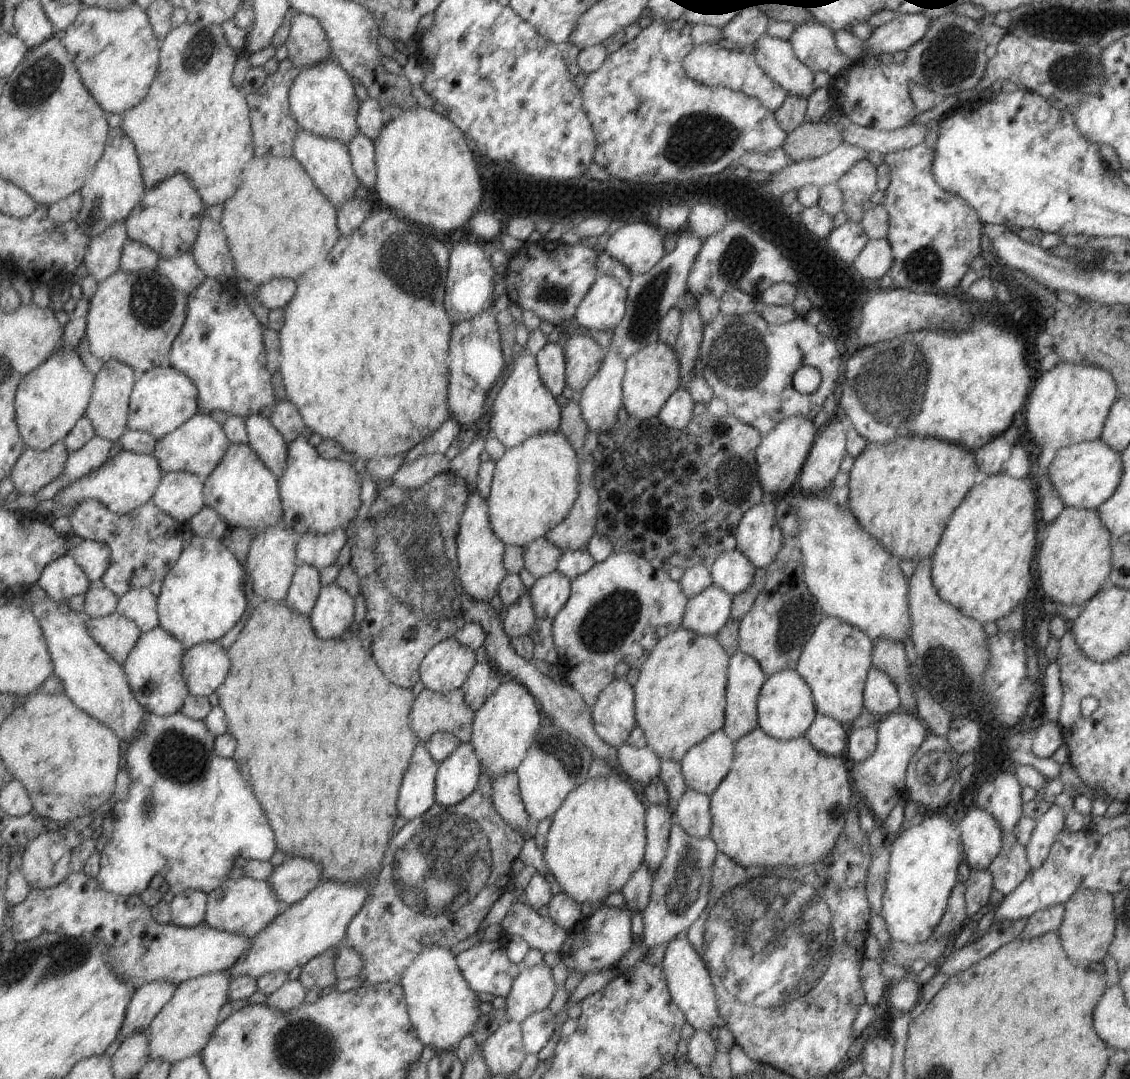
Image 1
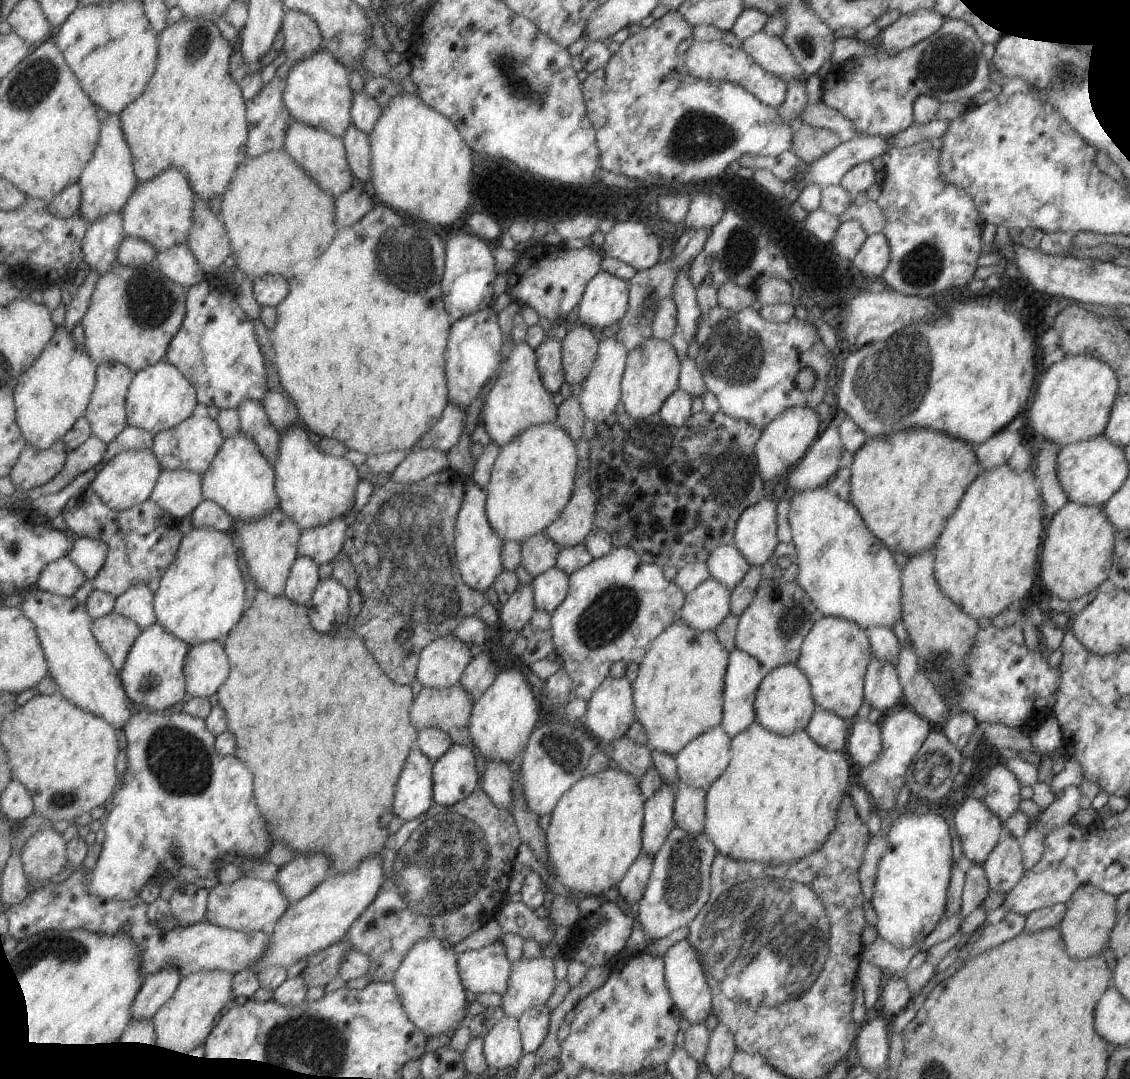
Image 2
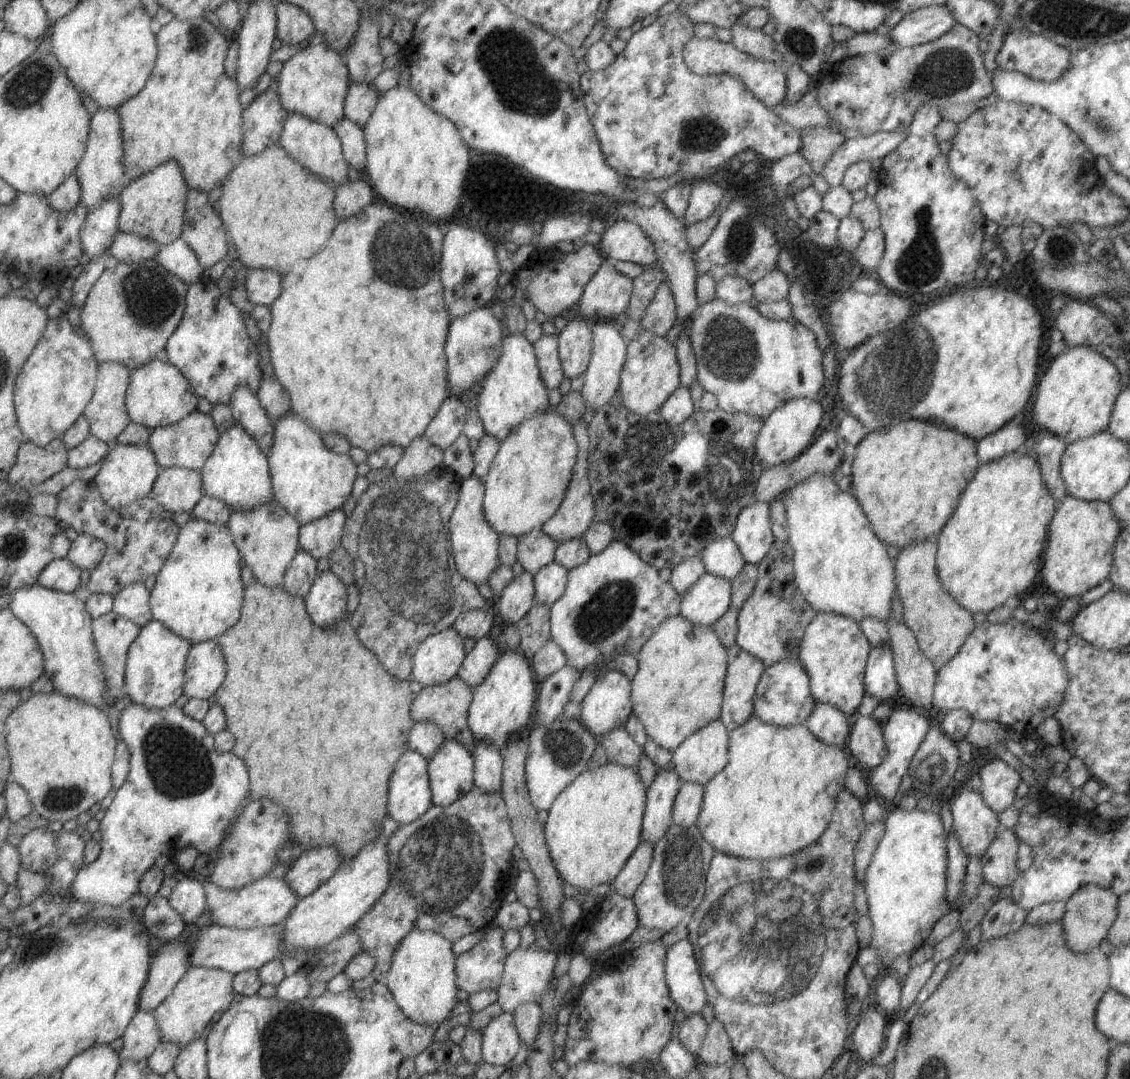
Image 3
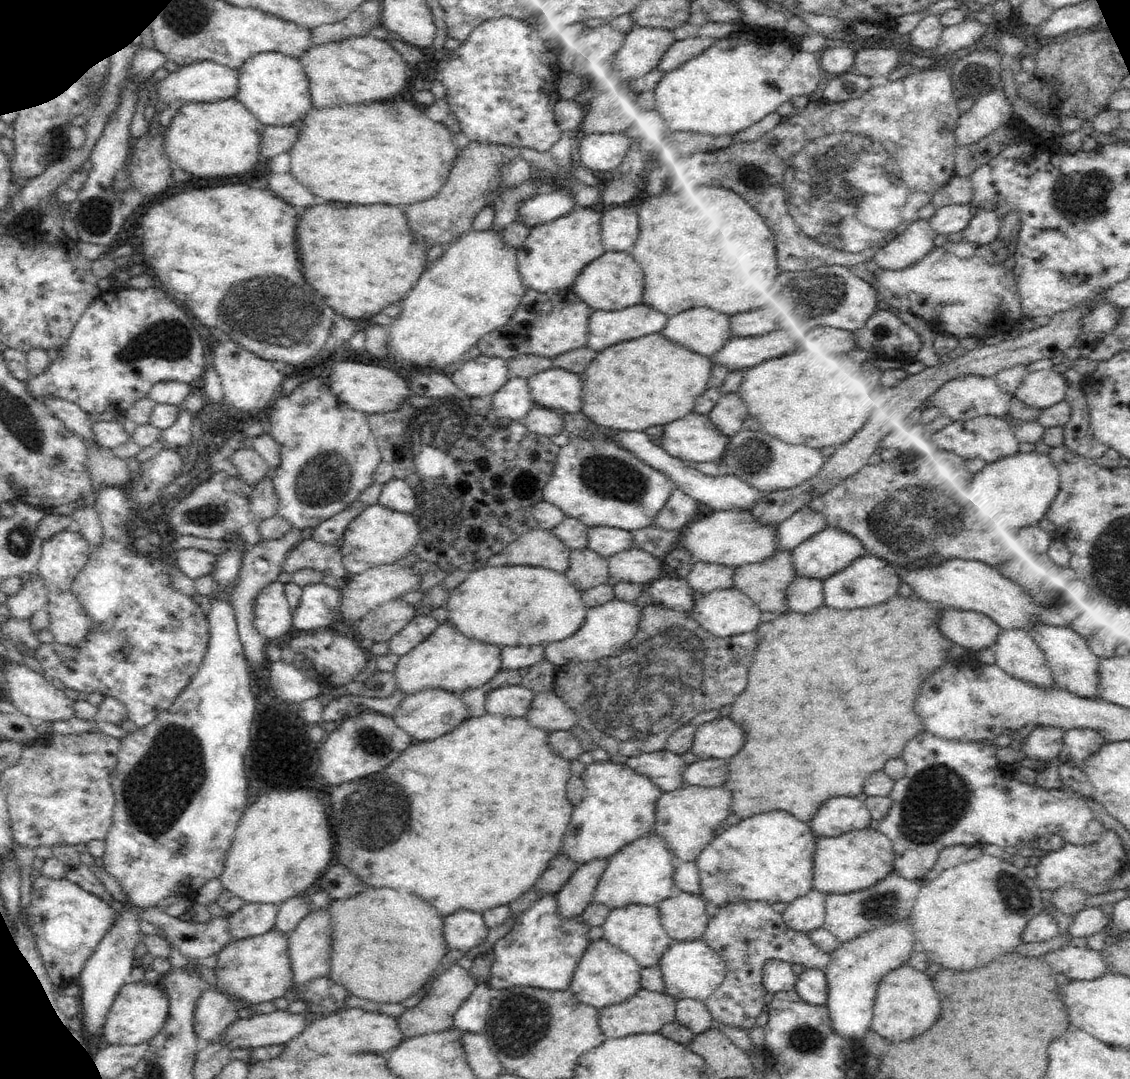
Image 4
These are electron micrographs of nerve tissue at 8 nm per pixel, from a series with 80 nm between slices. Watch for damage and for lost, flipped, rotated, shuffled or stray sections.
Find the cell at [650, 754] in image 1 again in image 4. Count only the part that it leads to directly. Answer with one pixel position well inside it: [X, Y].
[728, 416]

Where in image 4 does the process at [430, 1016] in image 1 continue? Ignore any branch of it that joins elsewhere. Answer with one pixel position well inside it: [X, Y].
[1016, 490]

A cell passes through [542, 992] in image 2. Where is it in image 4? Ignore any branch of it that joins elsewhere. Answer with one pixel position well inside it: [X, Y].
[966, 398]

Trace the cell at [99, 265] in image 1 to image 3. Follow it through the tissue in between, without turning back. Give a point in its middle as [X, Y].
[102, 228]

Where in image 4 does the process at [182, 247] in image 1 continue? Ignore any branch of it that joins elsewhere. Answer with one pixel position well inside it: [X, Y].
[437, 1062]

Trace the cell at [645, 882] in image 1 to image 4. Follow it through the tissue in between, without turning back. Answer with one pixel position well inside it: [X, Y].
[824, 340]

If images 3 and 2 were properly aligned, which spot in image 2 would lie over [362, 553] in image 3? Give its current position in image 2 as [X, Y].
[362, 553]

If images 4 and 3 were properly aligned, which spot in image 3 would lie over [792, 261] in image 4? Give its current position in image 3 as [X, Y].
[718, 864]

